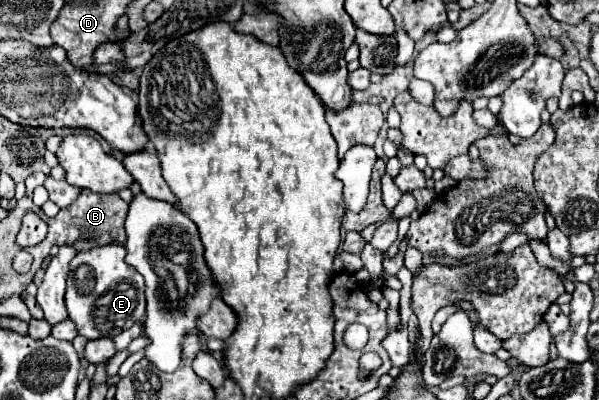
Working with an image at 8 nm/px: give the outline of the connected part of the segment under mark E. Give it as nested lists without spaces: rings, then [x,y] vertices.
[[[110,243],[80,251],[72,259],[66,287],[66,307],[68,317],[78,329],[78,335],[86,339],[116,337],[134,323],[142,321],[146,313],[144,277],[134,267],[130,267],[124,257],[126,247],[120,243]]]

